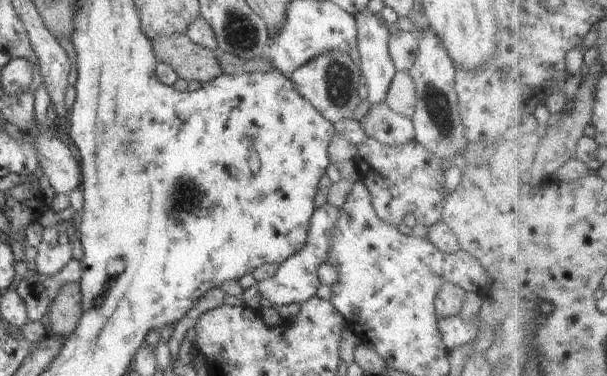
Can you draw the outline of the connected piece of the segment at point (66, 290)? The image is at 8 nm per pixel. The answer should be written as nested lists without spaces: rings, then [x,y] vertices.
[[[79,282],[64,284],[48,309],[50,334],[58,338],[68,338],[82,316],[82,294]]]

